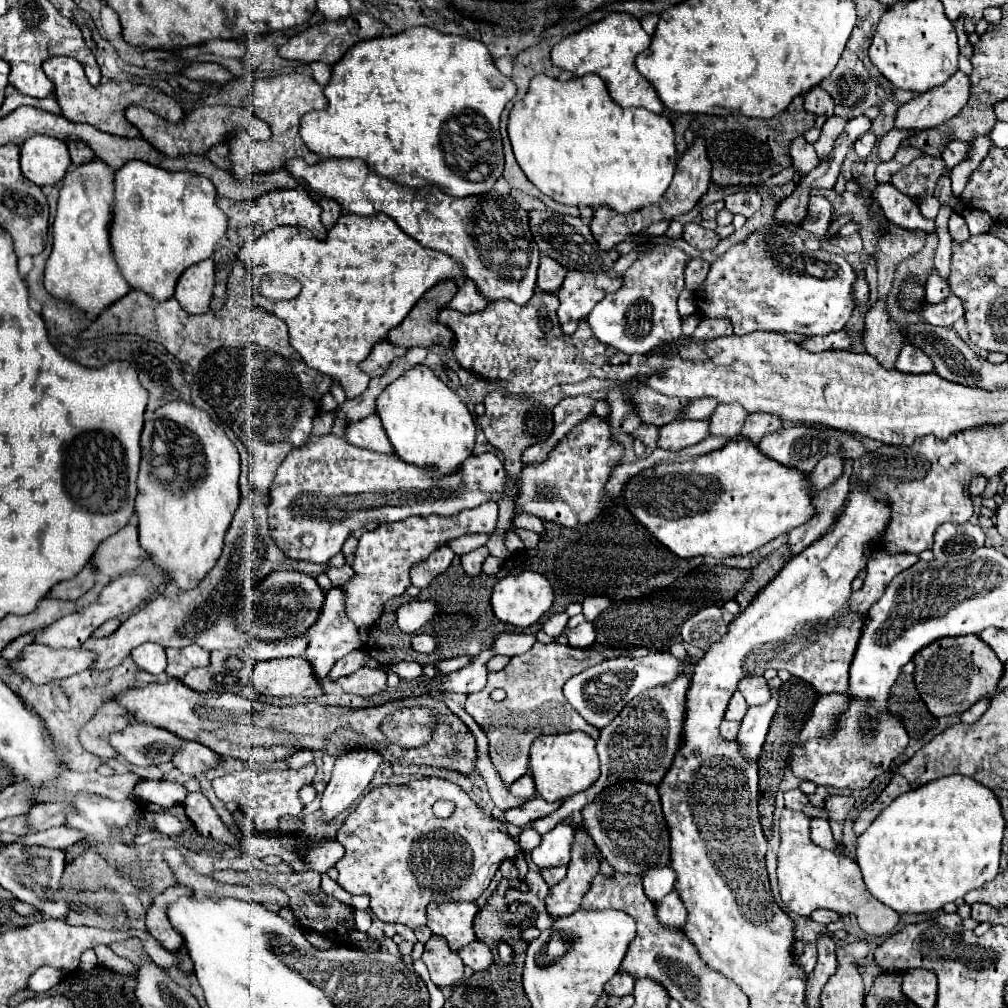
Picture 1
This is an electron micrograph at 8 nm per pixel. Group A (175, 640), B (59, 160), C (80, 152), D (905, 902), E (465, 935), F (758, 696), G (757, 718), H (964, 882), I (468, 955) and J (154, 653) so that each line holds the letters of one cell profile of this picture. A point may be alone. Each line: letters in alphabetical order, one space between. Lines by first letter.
A
B
C
D H
E
F
G
I
J

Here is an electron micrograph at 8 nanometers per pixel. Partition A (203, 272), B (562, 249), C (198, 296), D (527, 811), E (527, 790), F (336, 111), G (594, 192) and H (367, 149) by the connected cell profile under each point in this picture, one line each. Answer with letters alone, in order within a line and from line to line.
A C
B
D
E
F H
G

